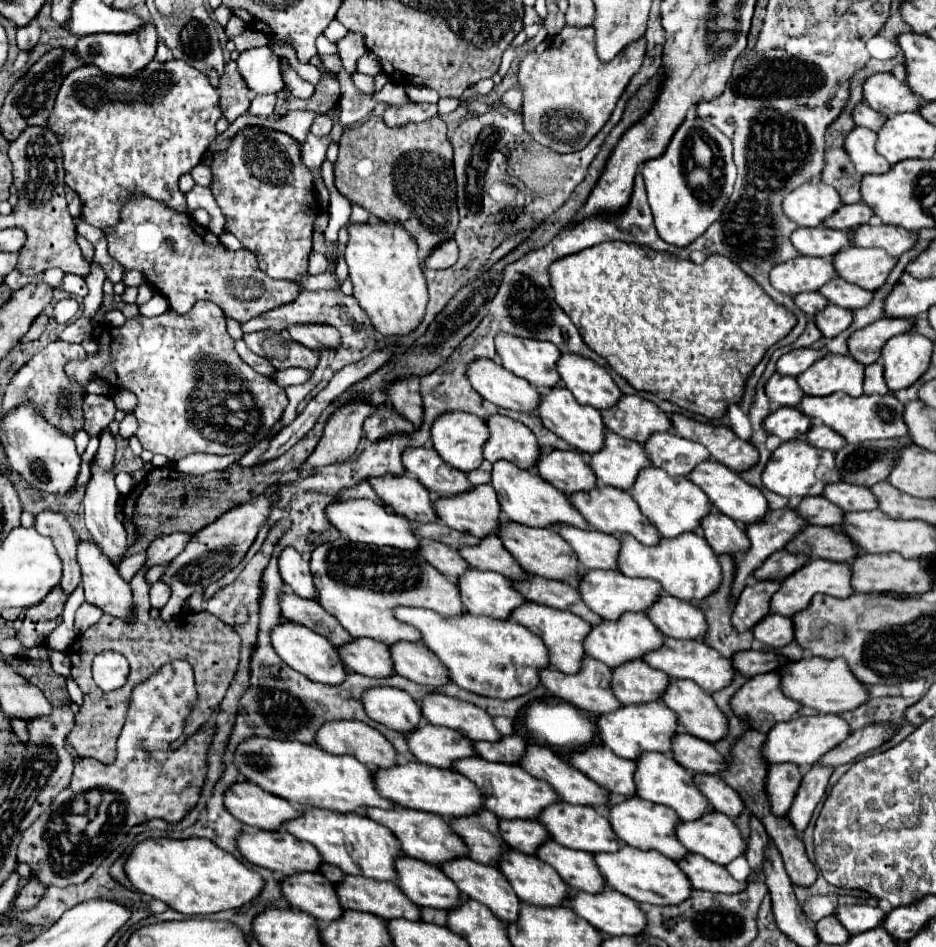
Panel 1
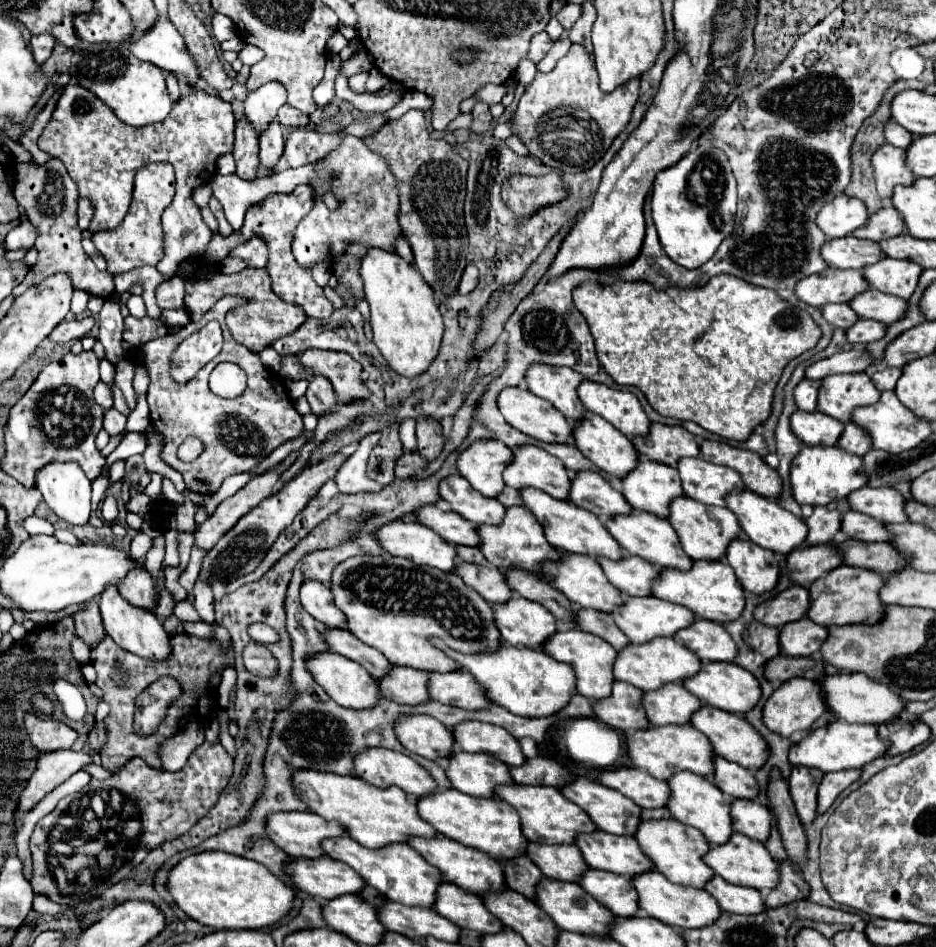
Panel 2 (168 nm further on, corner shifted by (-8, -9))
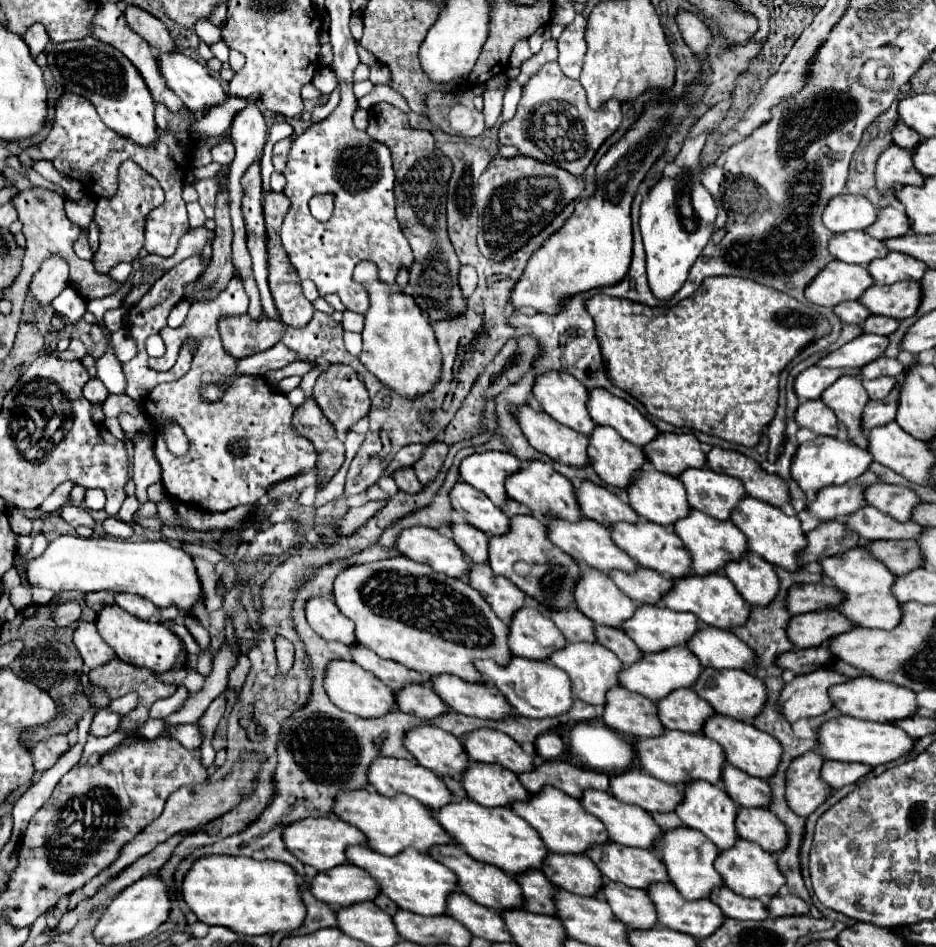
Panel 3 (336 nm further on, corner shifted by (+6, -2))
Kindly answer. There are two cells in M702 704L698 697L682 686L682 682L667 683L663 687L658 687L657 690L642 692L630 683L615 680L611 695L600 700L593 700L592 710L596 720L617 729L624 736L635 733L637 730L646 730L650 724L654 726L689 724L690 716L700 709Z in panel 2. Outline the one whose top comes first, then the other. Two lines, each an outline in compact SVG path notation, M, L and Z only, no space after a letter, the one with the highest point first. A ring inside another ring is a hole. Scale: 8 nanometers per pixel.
M615 680L611 695L600 700L593 700L593 717L613 729L627 735L637 730L646 730L651 723L642 708L641 690L630 683Z
M682 682L644 691L641 703L649 723L654 726L689 724L690 716L703 704L682 686Z

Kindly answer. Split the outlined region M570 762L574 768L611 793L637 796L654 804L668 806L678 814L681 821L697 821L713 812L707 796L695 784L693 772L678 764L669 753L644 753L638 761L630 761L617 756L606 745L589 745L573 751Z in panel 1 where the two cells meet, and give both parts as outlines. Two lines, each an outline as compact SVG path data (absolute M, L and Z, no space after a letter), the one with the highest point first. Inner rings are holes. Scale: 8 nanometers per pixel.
M606 745L584 747L571 753L571 764L611 793L635 797L637 764L617 756Z
M644 753L635 763L637 764L635 773L637 797L672 808L684 822L700 820L706 814L713 812L707 796L695 784L693 772L689 772L681 764L678 764L669 753Z

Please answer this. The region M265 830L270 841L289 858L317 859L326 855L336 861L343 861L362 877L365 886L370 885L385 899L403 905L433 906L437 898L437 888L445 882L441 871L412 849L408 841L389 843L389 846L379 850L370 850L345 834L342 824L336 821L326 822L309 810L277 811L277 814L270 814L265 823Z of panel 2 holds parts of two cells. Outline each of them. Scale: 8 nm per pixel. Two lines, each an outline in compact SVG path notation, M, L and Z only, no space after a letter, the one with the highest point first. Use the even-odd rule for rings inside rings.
M309 810L304 811L277 811L277 814L270 814L265 823L266 836L286 853L289 858L317 859L325 855L321 842L326 838L338 838L345 835L342 824L333 821L326 822Z
M345 834L338 838L326 838L321 842L321 847L326 856L350 865L365 881L365 886L370 885L385 899L403 905L433 906L437 898L437 888L445 882L441 871L430 865L418 851L412 849L408 841L389 843L389 846L381 847L379 850L370 850Z

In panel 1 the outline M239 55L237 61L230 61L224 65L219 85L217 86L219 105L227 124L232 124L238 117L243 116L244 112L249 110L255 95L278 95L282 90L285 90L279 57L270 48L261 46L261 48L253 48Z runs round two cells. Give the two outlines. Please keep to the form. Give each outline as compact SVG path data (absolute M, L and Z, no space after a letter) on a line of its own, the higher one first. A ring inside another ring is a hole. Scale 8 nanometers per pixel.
M261 46L239 55L236 61L238 73L251 93L278 95L285 90L279 57L270 48Z
M230 61L224 65L217 89L219 105L227 124L232 124L238 117L243 116L255 98L255 94L251 93L242 81L236 61Z

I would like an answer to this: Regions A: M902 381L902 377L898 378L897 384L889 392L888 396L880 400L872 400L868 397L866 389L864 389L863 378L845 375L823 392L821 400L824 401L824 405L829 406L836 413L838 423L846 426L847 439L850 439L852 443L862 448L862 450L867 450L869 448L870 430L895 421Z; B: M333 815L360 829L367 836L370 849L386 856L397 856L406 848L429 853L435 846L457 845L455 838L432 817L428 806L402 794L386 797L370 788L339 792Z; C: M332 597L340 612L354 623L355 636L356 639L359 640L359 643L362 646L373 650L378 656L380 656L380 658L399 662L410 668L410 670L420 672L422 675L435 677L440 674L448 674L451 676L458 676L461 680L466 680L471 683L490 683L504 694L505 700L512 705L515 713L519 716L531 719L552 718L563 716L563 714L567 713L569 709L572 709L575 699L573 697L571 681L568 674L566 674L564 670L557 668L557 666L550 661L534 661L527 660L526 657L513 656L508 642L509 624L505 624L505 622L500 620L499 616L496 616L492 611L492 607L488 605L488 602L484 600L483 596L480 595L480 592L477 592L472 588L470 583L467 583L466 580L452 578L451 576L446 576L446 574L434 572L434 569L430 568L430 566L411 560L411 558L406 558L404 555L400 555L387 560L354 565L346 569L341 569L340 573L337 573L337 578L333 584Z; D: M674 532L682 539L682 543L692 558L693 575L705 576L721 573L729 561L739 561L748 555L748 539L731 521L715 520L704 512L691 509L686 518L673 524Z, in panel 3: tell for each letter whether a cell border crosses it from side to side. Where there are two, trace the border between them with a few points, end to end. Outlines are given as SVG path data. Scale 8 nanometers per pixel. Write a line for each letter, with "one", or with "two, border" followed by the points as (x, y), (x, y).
A: two, border (871, 399), (864, 406), (860, 416), (860, 427), (868, 435)
B: one
C: two, border (513, 656), (504, 665), (498, 664), (493, 659), (477, 659), (473, 664), (486, 681)
D: one

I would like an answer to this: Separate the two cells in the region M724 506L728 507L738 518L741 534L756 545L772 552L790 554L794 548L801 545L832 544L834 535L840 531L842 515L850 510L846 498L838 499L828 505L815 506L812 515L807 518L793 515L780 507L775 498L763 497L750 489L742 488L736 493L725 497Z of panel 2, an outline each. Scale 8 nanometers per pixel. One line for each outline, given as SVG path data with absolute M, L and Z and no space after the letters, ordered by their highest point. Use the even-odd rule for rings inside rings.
M742 488L725 497L724 506L728 507L738 518L741 534L756 545L772 552L790 554L794 548L801 546L808 535L808 527L803 517L793 515L780 507L775 498L763 497L750 489Z
M846 498L828 505L815 506L812 515L804 518L808 535L803 546L832 544L834 535L840 531L842 515L850 510Z

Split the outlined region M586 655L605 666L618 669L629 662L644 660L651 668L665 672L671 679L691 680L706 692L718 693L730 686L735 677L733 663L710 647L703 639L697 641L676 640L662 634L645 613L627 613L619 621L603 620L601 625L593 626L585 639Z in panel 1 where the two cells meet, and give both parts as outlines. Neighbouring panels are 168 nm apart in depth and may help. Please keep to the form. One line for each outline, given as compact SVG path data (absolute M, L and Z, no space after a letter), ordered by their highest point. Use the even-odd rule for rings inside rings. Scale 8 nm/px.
M627 613L619 621L603 620L601 625L593 626L585 639L585 651L587 657L598 660L609 668L618 669L629 662L643 660L645 654L660 650L665 645L666 637L654 626L647 614Z
M666 637L665 645L662 645L660 650L655 653L645 654L644 662L649 664L651 668L656 668L665 672L671 679L691 680L703 688L706 692L718 693L718 691L726 689L730 686L732 679L735 677L733 663L728 658L710 647L703 639L697 641L676 640L676 638Z

